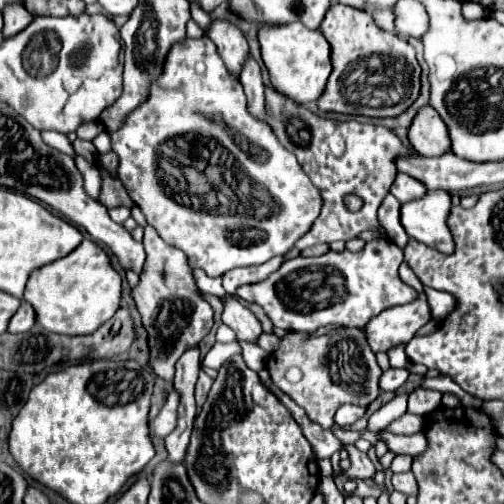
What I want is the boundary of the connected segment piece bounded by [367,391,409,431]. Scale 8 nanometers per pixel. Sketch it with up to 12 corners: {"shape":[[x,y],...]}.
{"shape":[[407,391],[371,415],[367,429],[379,431],[407,413]]}

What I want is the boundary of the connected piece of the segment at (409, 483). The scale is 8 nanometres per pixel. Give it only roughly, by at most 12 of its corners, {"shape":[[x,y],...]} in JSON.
{"shape":[[413,473],[393,475],[393,489],[417,495]]}

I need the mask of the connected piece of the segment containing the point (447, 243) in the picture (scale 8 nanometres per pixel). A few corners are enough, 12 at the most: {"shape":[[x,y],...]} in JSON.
{"shape":[[427,191],[401,205],[411,239],[453,253],[451,197]]}

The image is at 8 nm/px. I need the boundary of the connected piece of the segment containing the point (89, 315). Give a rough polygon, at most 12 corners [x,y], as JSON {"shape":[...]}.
{"shape":[[85,239],[35,269],[37,323],[89,335],[115,315],[121,275]]}

